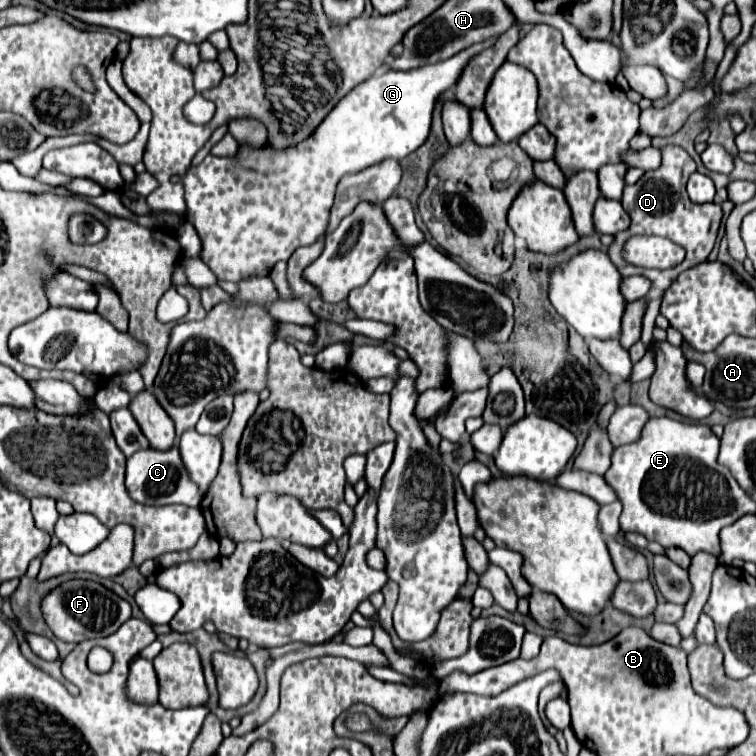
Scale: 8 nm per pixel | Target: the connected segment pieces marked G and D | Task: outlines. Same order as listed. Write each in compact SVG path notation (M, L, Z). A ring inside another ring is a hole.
M496 37L478 43L462 53L450 57L448 61L426 65L412 71L396 71L388 69L384 73L368 77L360 85L368 85L368 129L360 129L354 125L360 97L356 91L350 91L342 97L336 107L324 117L324 123L316 127L310 139L286 147L282 151L264 147L240 145L234 157L214 157L208 155L198 167L190 167L182 177L172 177L172 181L180 181L184 185L184 201L190 215L190 223L196 227L198 237L202 241L200 259L210 267L210 271L220 281L240 283L242 279L270 273L278 261L288 261L290 255L302 247L312 245L318 239L318 231L324 231L330 217L330 207L334 203L334 191L338 181L348 173L358 173L370 165L376 165L384 159L402 159L416 151L430 133L432 109L440 93L452 89L456 85L466 63L486 47L492 47Z
M666 145L660 149L662 153L662 163L660 169L652 169L646 171L634 185L624 187L624 211L630 215L630 227L624 229L624 233L616 233L616 247L608 247L608 257L610 261L620 269L622 277L630 277L630 275L644 275L652 281L652 287L666 291L670 287L670 283L686 269L690 269L692 265L698 265L702 261L708 259L714 241L716 241L716 233L722 221L722 208L715 202L696 205L688 199L686 195L686 181L688 177L696 171L696 163L694 159L678 145ZM642 233L642 235L660 235L660 237L668 237L674 239L674 243L682 245L686 249L686 259L666 271L660 269L640 269L640 267L632 267L628 265L622 257L622 245L626 243L628 237Z

